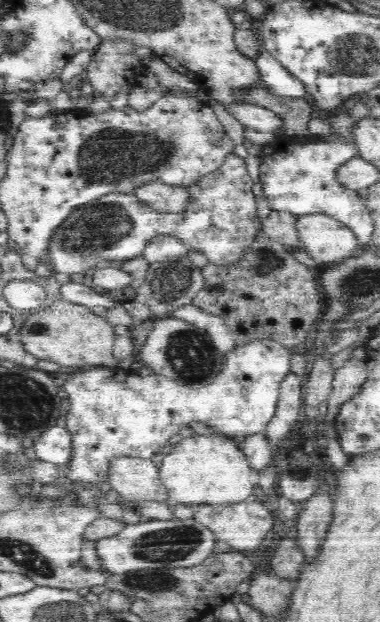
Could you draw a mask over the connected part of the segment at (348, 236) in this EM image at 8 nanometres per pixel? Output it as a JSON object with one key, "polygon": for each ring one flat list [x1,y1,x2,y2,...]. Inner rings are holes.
{"polygon":[[324,213,298,216,296,230,301,249,319,266,350,258,361,247,351,228]]}

